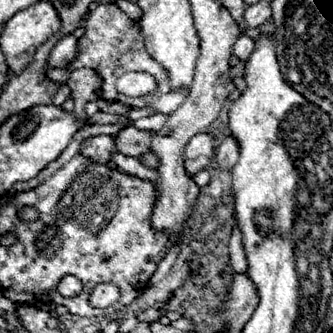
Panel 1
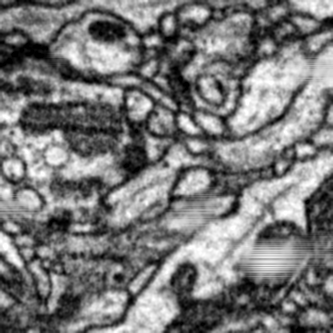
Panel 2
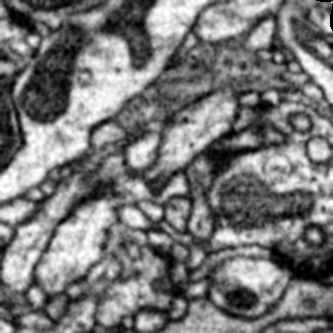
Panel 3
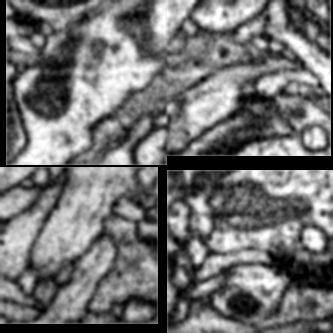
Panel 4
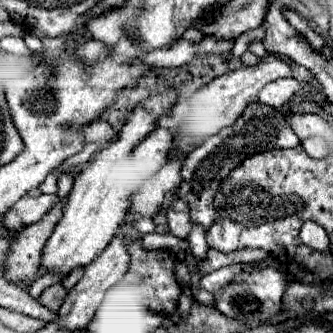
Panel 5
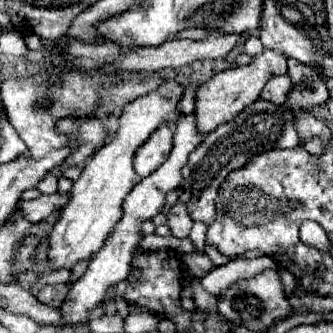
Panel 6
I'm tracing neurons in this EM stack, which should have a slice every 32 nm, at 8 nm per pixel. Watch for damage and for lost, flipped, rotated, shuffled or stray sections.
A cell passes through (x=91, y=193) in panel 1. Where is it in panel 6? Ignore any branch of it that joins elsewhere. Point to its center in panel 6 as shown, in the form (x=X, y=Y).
(x=260, y=209)

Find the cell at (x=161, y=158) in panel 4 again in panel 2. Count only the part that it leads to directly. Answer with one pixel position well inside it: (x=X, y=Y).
(x=196, y=181)

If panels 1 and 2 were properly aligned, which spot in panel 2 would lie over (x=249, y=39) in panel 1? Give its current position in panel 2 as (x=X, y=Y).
(x=317, y=150)

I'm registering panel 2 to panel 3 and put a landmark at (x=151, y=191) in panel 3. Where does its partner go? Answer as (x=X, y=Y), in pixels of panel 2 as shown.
(x=184, y=143)

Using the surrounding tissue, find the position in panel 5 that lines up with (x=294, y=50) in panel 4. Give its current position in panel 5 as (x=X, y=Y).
(x=297, y=61)

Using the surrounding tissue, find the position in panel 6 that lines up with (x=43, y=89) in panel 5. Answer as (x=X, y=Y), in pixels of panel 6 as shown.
(x=43, y=89)

